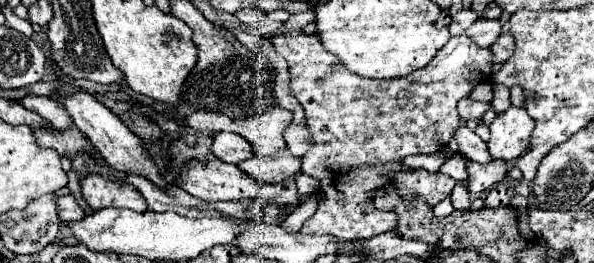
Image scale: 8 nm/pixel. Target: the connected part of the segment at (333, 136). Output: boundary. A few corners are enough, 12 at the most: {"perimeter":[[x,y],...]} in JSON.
{"perimeter":[[318,34],[272,36],[306,112],[306,234],[396,228],[372,192],[442,150],[492,54],[452,36],[422,70],[350,72]]}

